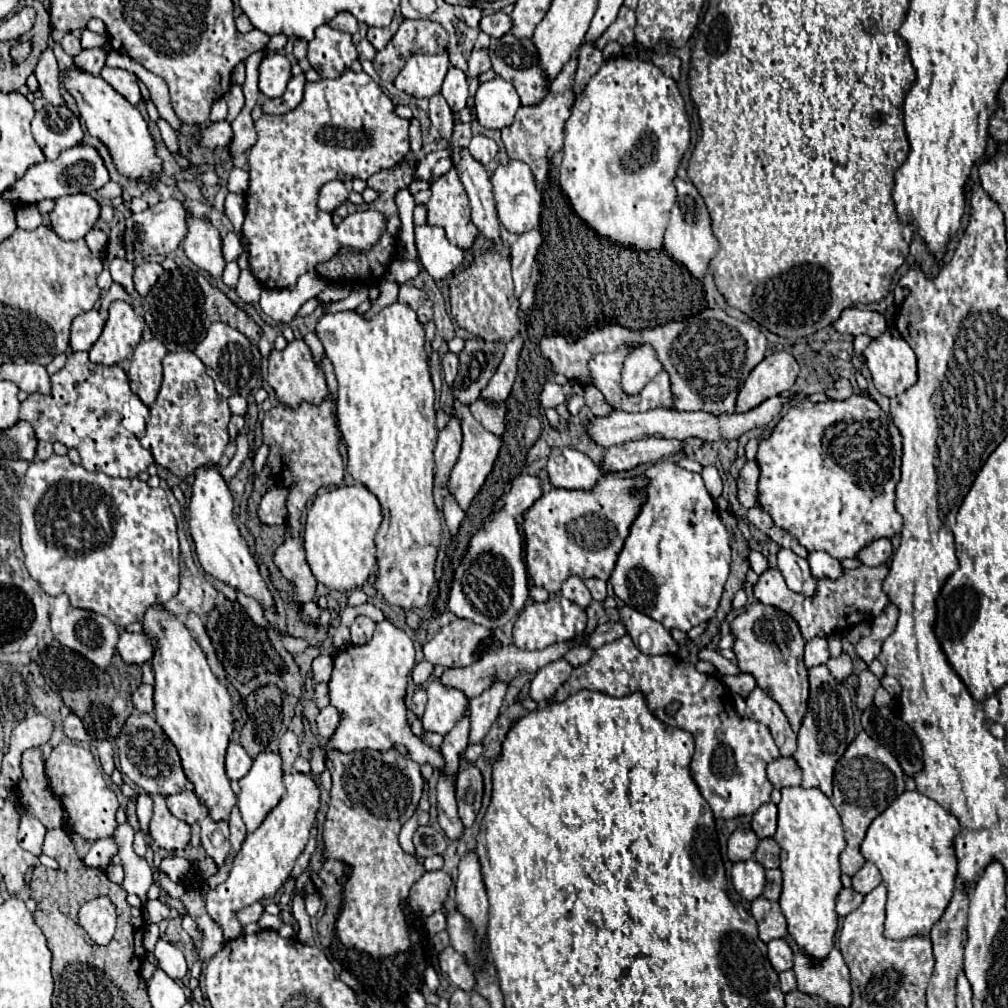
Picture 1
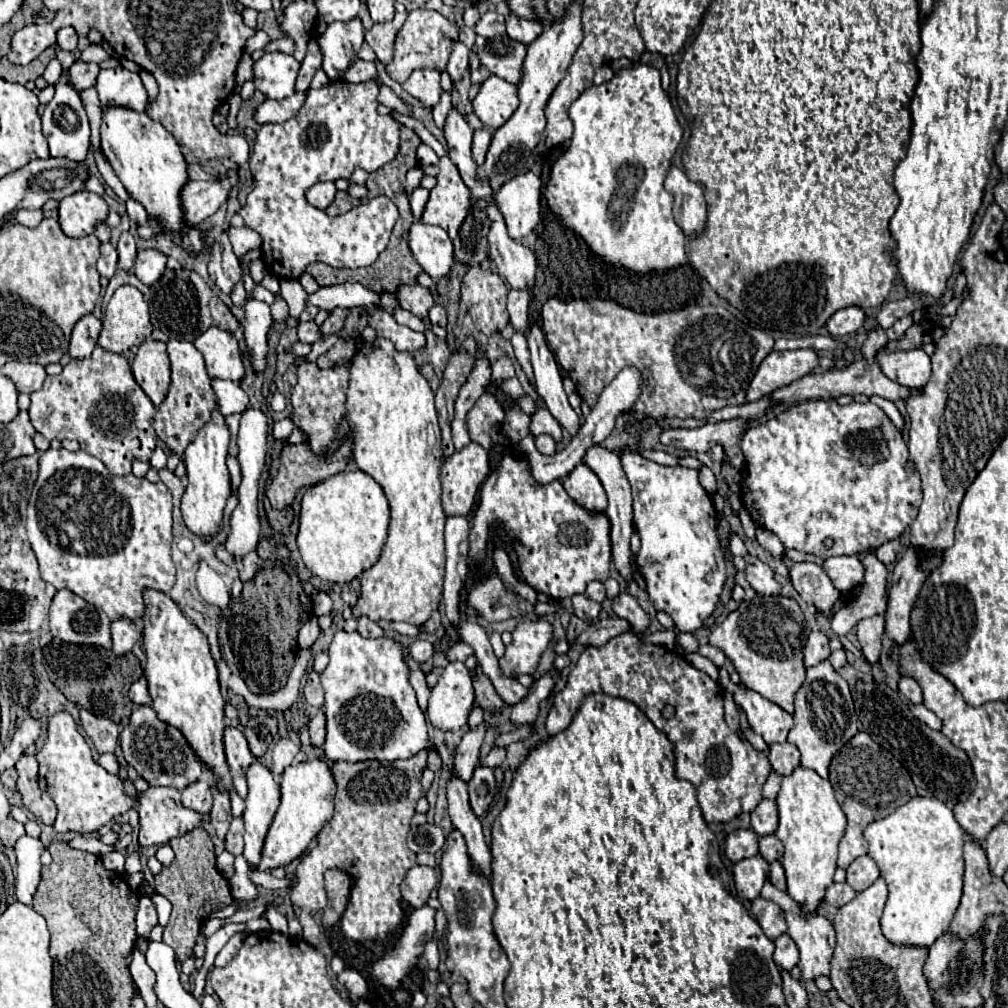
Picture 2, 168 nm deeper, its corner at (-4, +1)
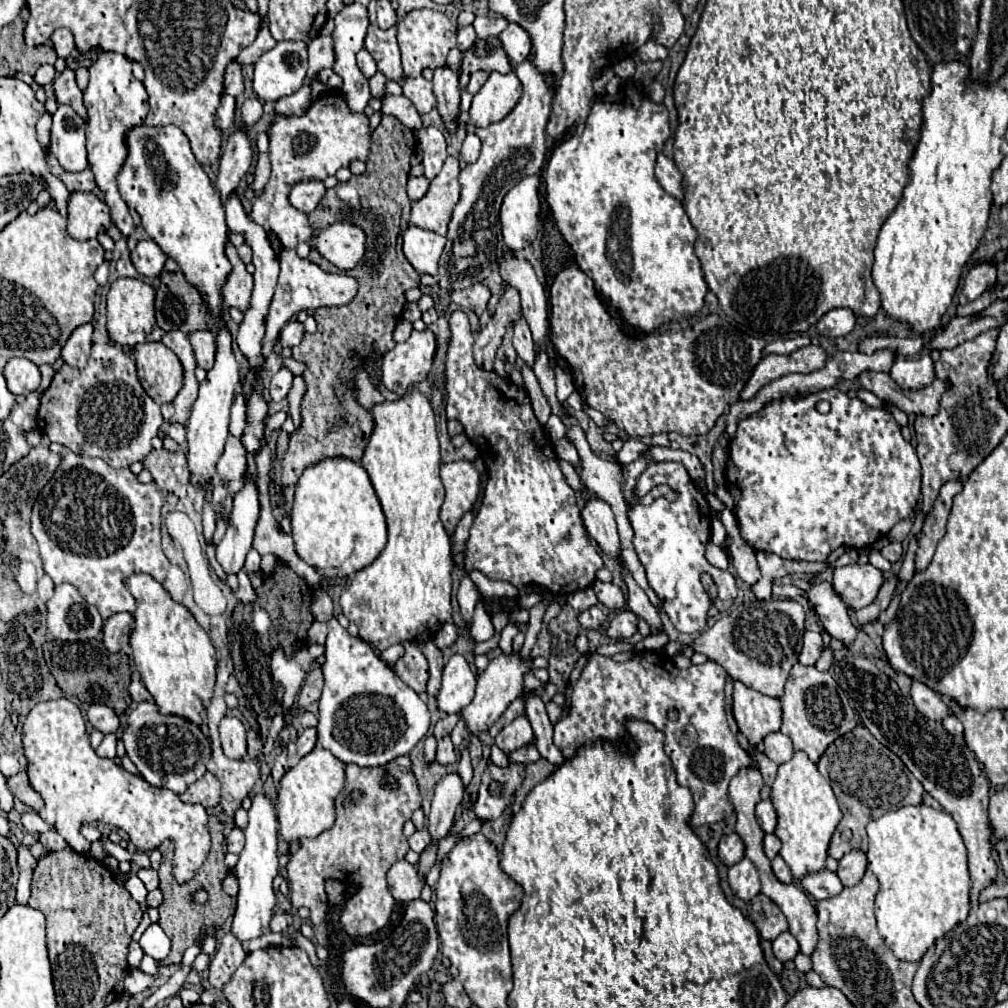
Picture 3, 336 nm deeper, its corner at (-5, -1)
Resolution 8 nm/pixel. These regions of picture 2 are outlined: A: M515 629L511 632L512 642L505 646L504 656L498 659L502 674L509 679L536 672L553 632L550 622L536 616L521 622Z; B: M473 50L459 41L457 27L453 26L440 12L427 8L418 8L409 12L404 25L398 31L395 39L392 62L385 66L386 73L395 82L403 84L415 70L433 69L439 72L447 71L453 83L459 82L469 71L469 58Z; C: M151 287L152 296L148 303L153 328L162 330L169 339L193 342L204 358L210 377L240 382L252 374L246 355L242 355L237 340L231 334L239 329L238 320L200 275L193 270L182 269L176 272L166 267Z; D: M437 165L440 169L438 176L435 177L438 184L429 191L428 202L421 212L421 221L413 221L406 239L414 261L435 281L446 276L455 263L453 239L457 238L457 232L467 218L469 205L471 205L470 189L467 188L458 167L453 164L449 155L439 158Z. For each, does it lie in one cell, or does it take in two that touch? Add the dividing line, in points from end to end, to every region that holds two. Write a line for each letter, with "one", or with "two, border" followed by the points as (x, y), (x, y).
A: one
B: two, border (458, 41), (452, 46), (445, 67), (446, 70)
C: two, border (230, 333), (219, 327), (210, 326), (194, 342)
D: two, border (421, 221), (440, 227), (452, 239)

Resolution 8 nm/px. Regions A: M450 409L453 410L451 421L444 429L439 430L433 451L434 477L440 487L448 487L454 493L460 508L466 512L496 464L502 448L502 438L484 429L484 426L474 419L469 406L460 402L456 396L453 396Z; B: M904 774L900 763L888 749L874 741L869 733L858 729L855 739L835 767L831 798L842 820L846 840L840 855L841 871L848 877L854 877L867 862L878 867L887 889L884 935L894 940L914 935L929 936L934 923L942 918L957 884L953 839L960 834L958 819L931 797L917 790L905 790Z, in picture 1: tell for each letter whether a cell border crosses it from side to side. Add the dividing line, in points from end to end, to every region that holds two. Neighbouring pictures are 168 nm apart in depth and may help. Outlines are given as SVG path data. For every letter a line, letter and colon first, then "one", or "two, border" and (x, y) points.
A: two, border (453, 413), (459, 420), (462, 440), (457, 460), (449, 473), (447, 486)
B: two, border (904, 789), (867, 826), (865, 835), (859, 845), (859, 850), (867, 861)

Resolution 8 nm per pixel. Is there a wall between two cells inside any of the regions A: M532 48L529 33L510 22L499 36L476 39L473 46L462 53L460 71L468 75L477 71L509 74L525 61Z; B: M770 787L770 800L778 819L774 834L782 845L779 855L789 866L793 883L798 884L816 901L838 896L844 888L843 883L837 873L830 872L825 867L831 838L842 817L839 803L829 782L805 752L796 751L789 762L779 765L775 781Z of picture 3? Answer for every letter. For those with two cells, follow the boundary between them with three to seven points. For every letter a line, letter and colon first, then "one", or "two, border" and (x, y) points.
A: two, border (498, 36), (505, 55), (513, 67)
B: two, border (825, 869), (808, 873), (796, 883)

